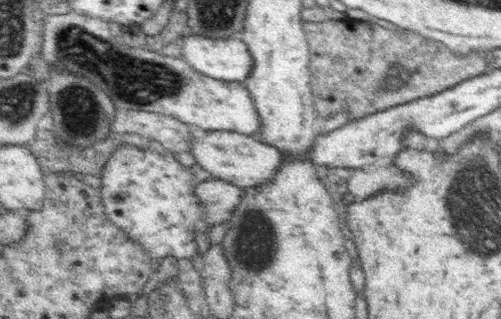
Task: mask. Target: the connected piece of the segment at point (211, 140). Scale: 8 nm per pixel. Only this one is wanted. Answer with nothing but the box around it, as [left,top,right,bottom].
[186,131,285,189]

